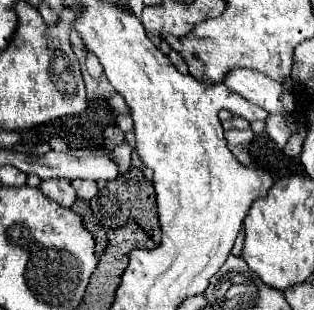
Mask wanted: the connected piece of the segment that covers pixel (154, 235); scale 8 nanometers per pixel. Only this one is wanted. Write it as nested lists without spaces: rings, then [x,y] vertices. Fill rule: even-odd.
[[[135,167],[129,173],[119,175],[113,181],[107,181],[107,185],[99,191],[99,195],[93,197],[93,201],[89,201],[89,203],[77,205],[75,213],[81,217],[85,229],[91,233],[97,229],[105,229],[105,231],[117,229],[121,225],[125,225],[129,219],[133,219],[155,243],[159,243],[159,219],[157,219],[157,207],[155,207],[155,189],[143,177],[143,173]]]

